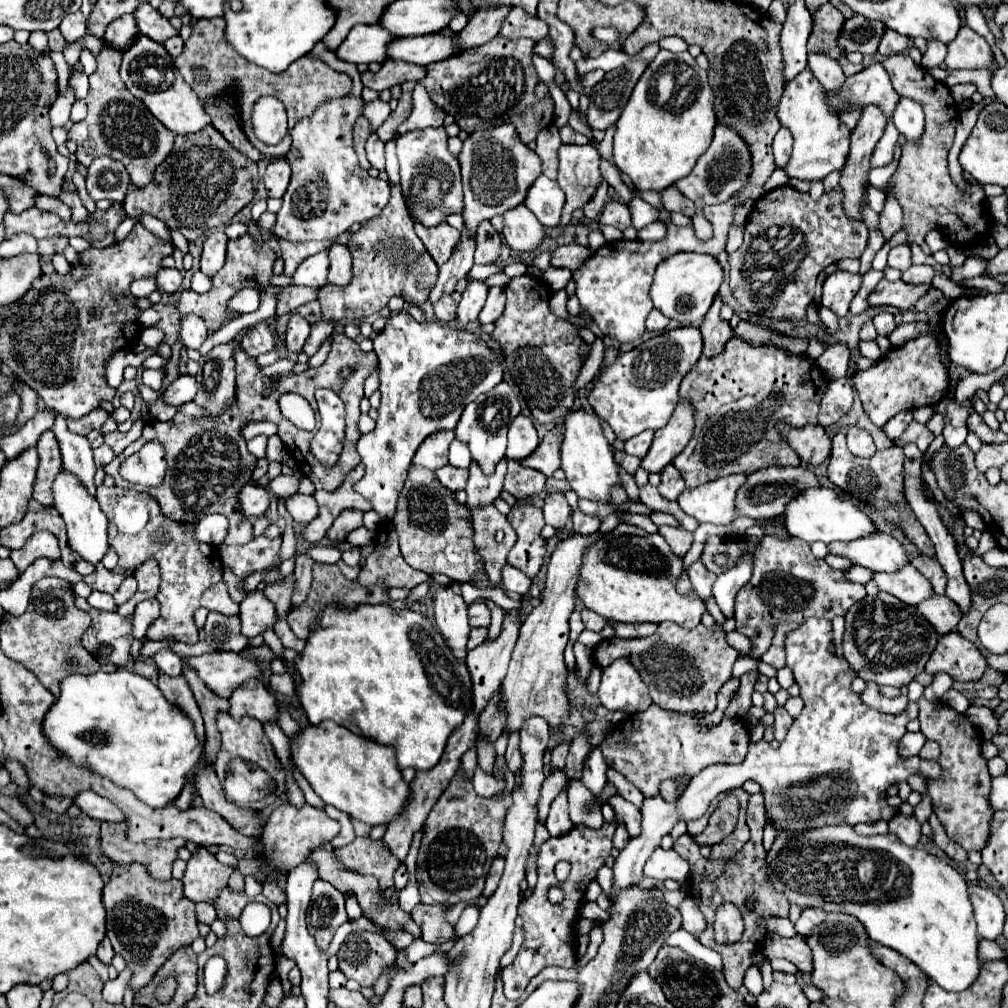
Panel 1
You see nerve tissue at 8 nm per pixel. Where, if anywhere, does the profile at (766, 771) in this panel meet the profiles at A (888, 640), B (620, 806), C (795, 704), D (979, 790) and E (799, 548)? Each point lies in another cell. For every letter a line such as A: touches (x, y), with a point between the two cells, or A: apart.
A: touches (849, 665)
B: touches (640, 824)
C: touches (802, 708)
D: touches (938, 774)
E: touches (816, 617)

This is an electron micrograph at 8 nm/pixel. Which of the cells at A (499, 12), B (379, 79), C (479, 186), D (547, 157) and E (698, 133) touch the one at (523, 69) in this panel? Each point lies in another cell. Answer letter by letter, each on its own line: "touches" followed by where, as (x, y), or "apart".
A: touches (481, 44)
B: touches (425, 73)
C: touches (498, 126)
D: touches (541, 130)
E: apart

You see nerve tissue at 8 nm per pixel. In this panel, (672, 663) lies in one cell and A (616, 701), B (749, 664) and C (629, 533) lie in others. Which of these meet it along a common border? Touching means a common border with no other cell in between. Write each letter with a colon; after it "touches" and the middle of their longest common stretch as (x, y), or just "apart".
A: touches (637, 672)
B: touches (732, 667)
C: touches (678, 624)

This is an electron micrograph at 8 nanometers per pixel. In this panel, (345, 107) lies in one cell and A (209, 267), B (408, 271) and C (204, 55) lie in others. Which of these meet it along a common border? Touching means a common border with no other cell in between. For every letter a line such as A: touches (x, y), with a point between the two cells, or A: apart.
A: apart
B: touches (382, 210)
C: touches (309, 115)

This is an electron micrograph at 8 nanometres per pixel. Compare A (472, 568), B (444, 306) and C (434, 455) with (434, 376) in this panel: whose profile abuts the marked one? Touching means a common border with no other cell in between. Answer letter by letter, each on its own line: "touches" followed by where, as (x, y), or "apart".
A: touches (400, 492)
B: touches (442, 322)
C: touches (426, 438)

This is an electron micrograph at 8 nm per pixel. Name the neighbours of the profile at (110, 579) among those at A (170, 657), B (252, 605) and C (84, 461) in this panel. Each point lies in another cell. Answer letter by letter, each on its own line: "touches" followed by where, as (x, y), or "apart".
A: apart
B: apart
C: apart

